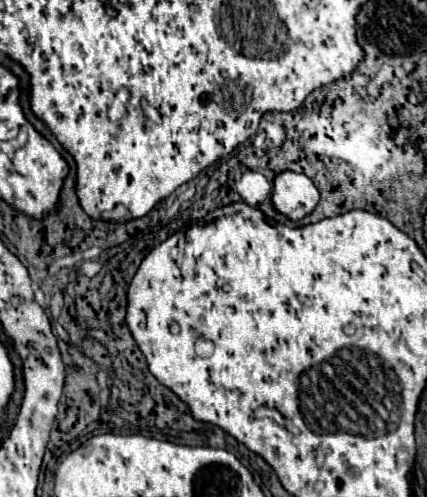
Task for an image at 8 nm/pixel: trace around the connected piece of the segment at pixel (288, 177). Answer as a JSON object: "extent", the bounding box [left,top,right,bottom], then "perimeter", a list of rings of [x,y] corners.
{"extent":[273,172,319,220],"perimeter":[[[283,172],[273,182],[273,206],[291,220],[301,220],[319,202],[319,190],[315,184],[297,172]]]}

